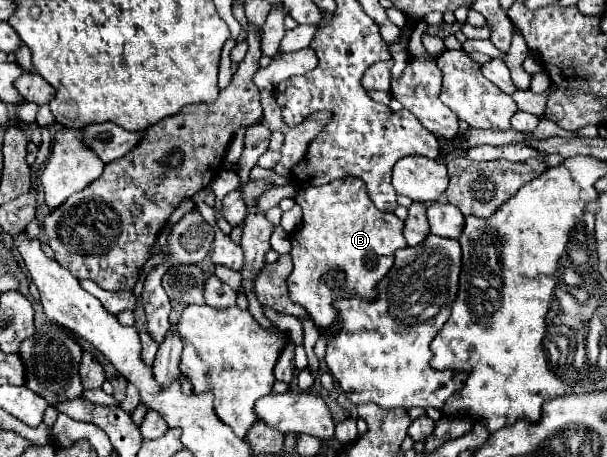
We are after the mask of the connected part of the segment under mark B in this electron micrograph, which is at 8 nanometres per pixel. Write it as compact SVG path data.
M353 177L337 179L321 187L305 187L297 193L295 201L303 209L303 221L299 229L289 235L293 257L293 271L287 277L289 299L301 305L319 329L325 329L325 325L333 323L335 319L335 309L331 307L333 301L353 295L363 295L369 299L375 297L375 287L391 269L395 251L407 247L407 241L403 237L403 221L397 219L393 213L377 211L373 201L369 201L365 183Z

